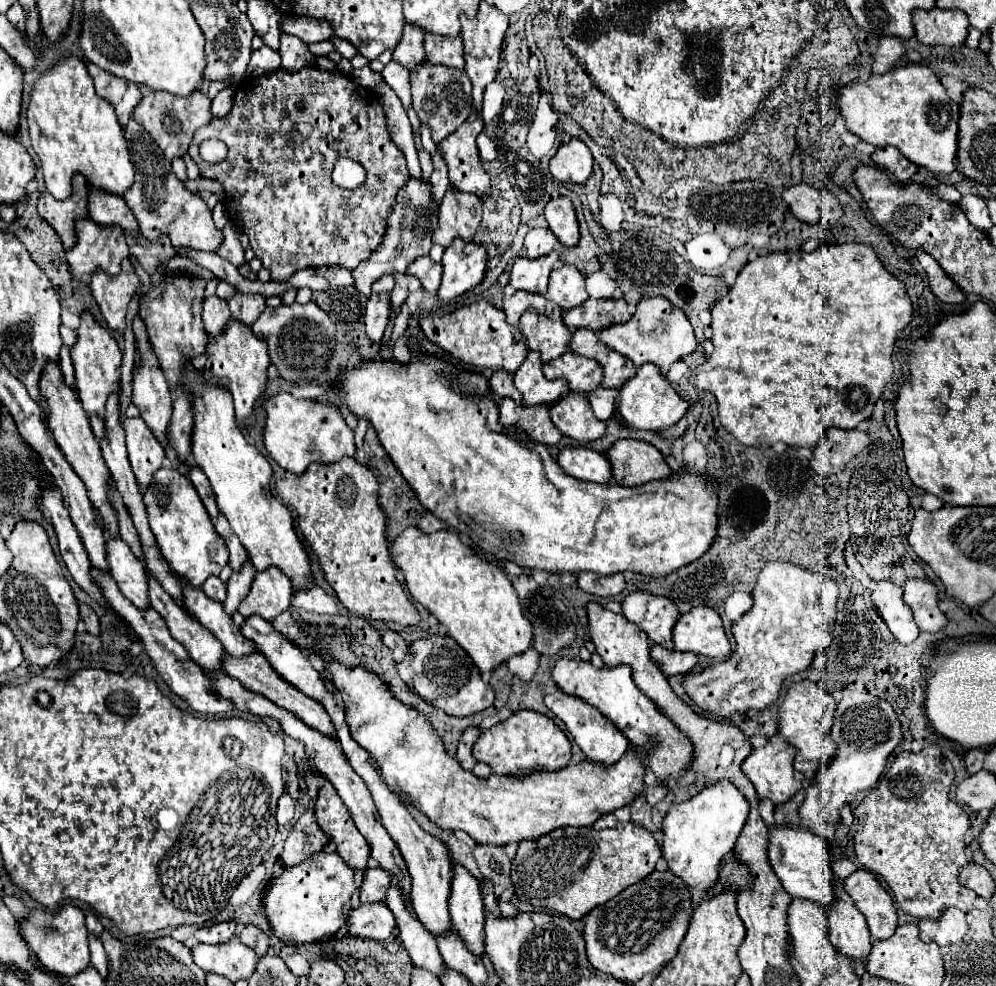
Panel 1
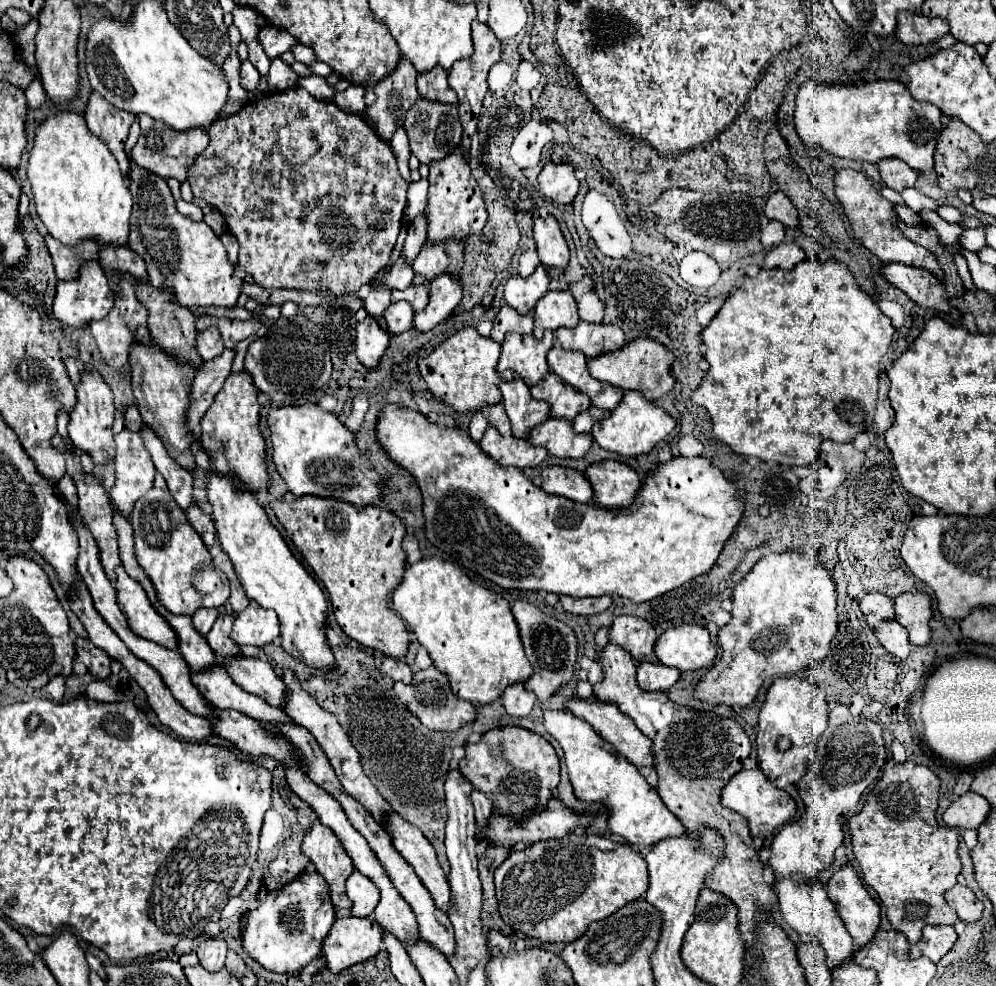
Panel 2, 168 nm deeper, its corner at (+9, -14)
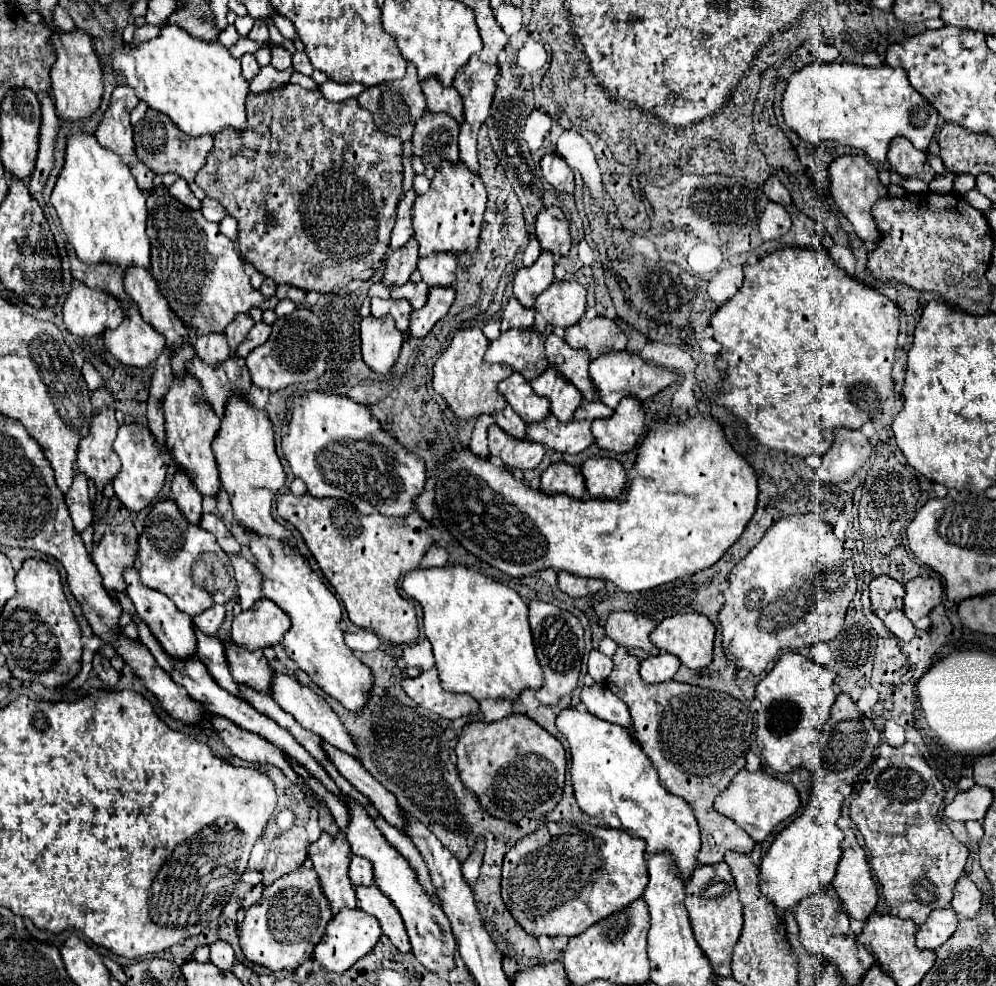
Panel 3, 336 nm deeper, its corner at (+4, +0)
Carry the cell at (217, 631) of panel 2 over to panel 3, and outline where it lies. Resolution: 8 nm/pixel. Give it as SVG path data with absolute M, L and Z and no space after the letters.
M229 642L229 644L225 644L225 652L227 652L229 666L231 666L231 674L239 684L271 696L273 670L261 650L249 652L249 650L241 650L241 648L237 648L237 644Z

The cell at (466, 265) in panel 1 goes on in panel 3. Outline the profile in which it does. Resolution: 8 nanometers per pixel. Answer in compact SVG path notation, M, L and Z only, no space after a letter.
M431 288L427 304L421 310L411 312L409 336L411 338L427 336L431 332L431 328L449 312L453 300L455 300L453 288Z

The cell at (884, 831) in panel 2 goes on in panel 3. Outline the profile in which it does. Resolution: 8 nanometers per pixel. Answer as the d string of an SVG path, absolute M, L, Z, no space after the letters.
M905 742L899 748L881 744L877 748L877 758L871 762L871 774L865 776L865 782L859 794L851 800L851 820L857 824L869 858L871 868L877 874L881 892L885 896L891 914L899 918L911 918L915 924L923 924L931 910L947 908L953 898L953 886L965 870L969 850L951 834L949 826L939 814L939 808L945 798L945 788L937 780L935 772L929 768L925 758L919 754L913 742Z

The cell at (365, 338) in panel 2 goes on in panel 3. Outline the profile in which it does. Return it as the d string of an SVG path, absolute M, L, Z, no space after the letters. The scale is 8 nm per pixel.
M393 318L361 320L361 354L363 362L377 374L389 376L403 344L403 334L393 326Z

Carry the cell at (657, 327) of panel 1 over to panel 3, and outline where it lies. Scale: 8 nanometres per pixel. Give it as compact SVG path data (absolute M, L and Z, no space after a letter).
M609 352L609 354L601 354L599 358L591 360L589 364L589 376L599 392L599 400L603 404L607 404L609 408L617 408L619 400L625 396L633 396L637 400L647 400L651 396L655 396L659 390L667 388L671 382L677 380L677 374L653 364L645 364L641 360L641 356L637 354L629 354L629 352Z

